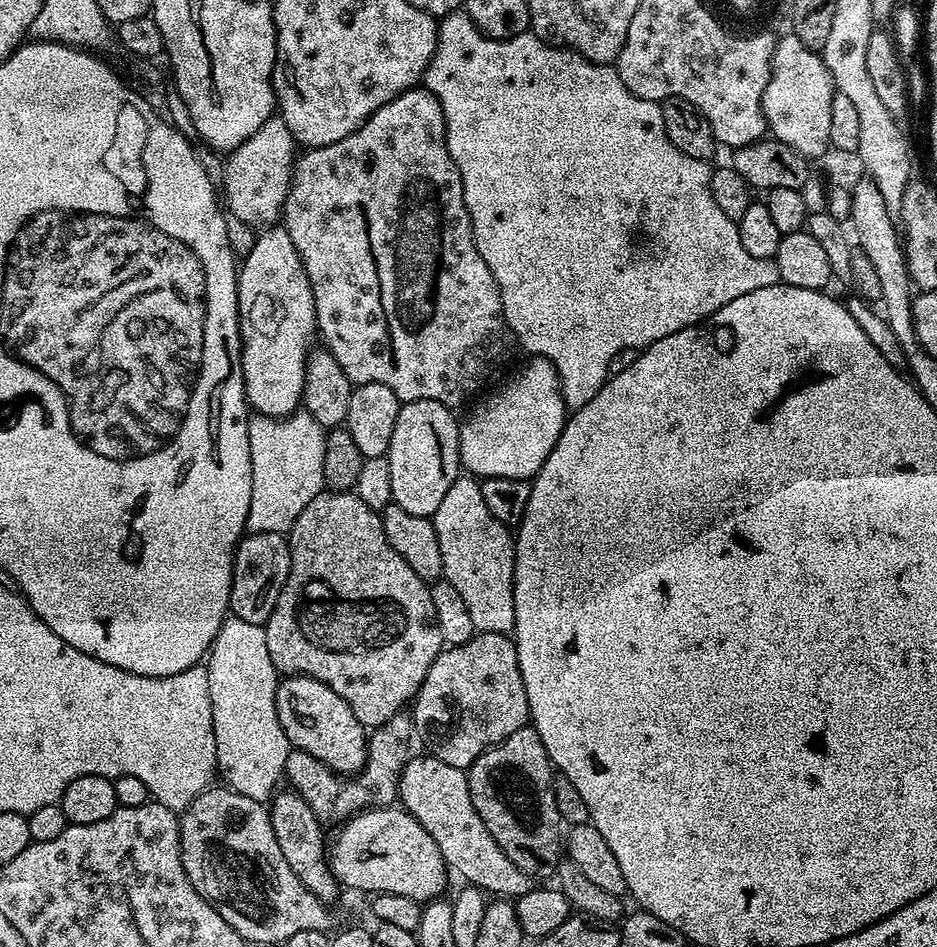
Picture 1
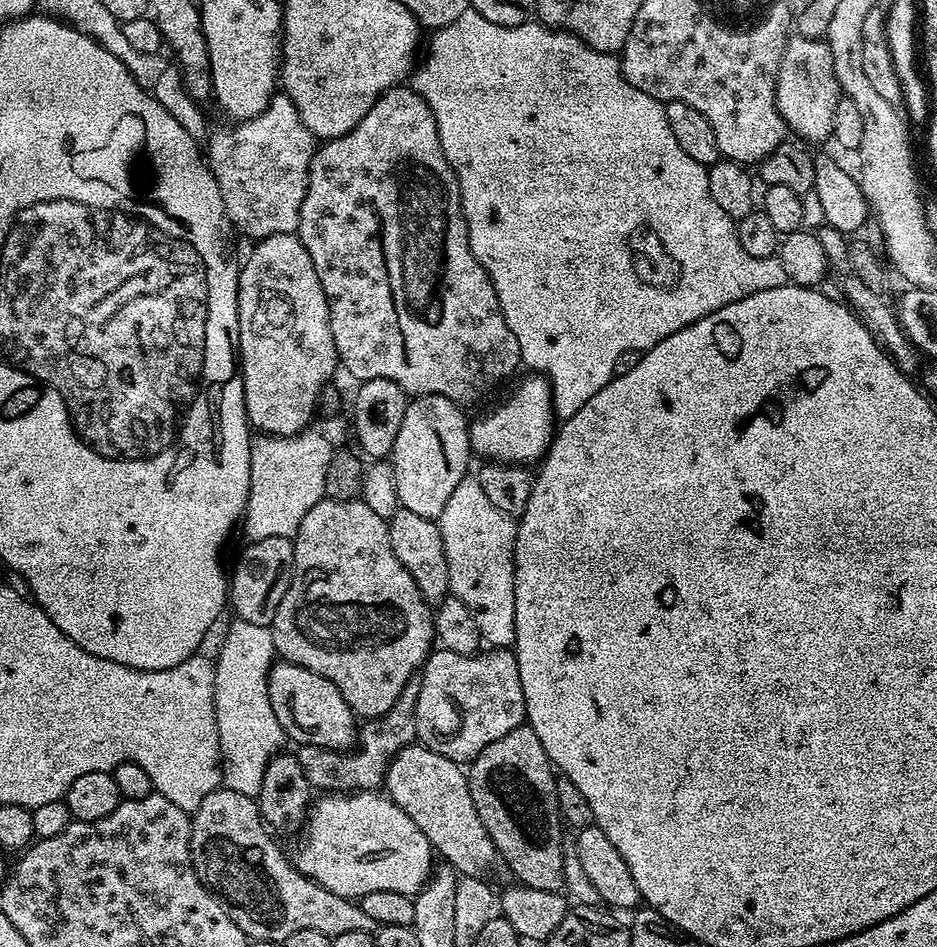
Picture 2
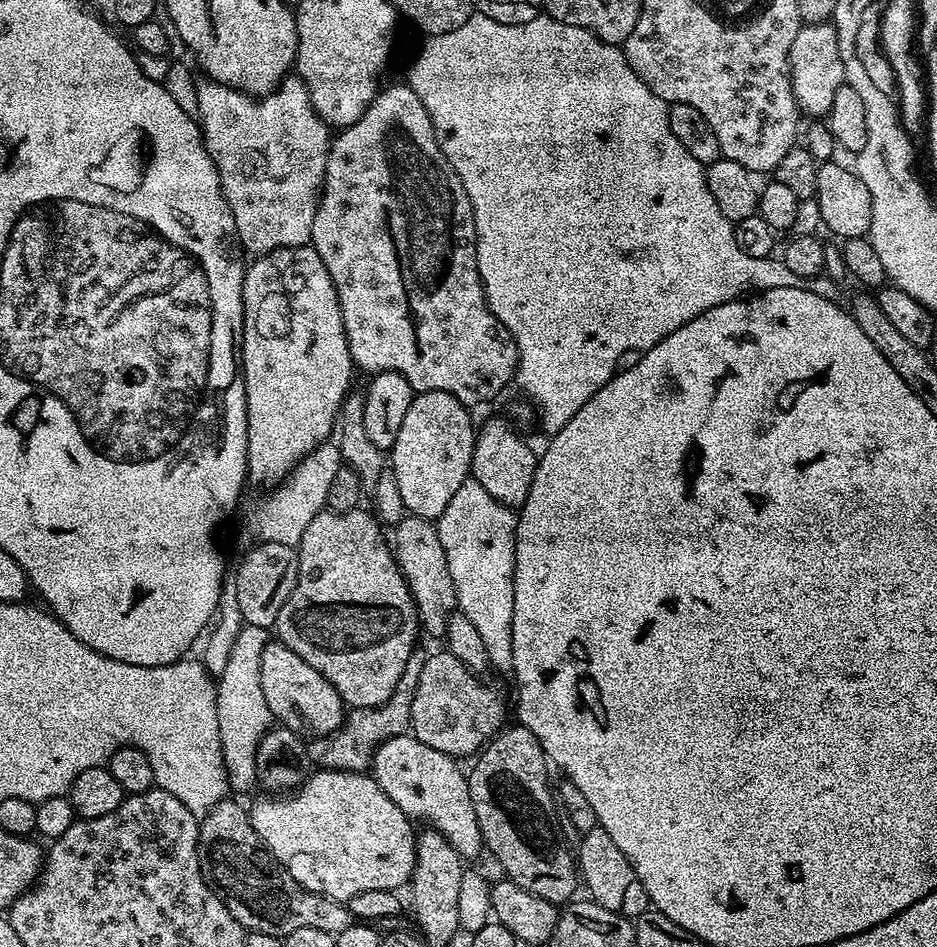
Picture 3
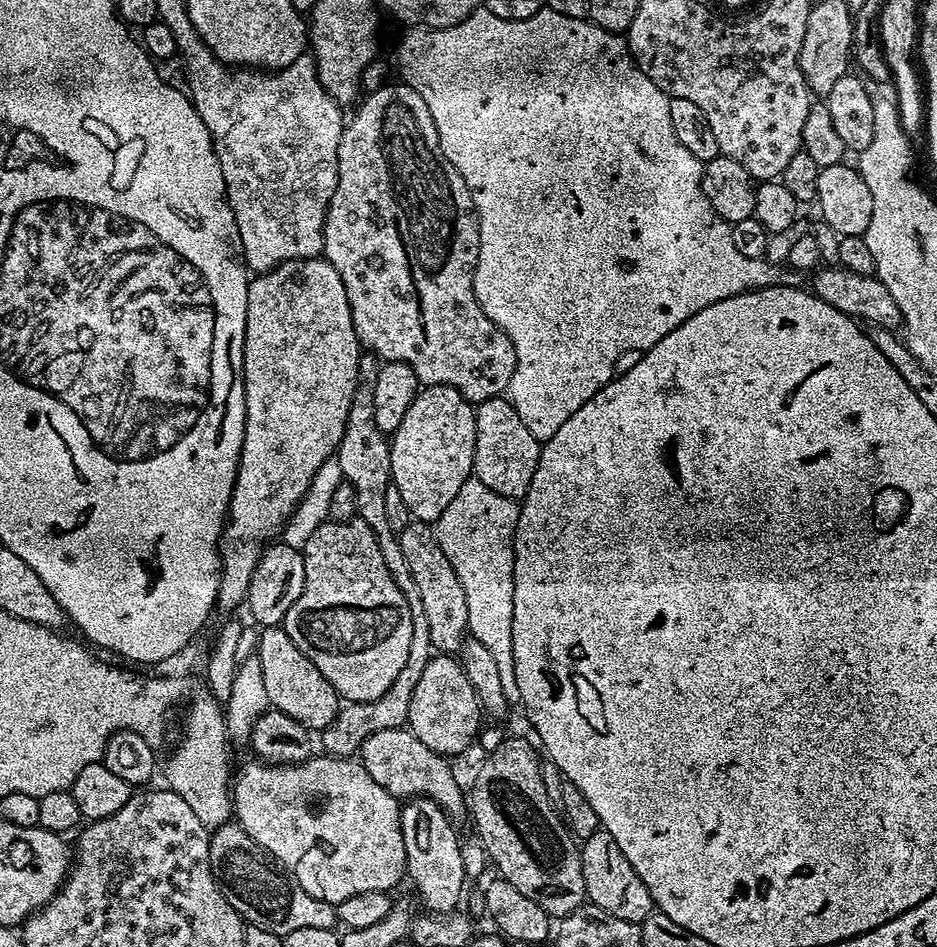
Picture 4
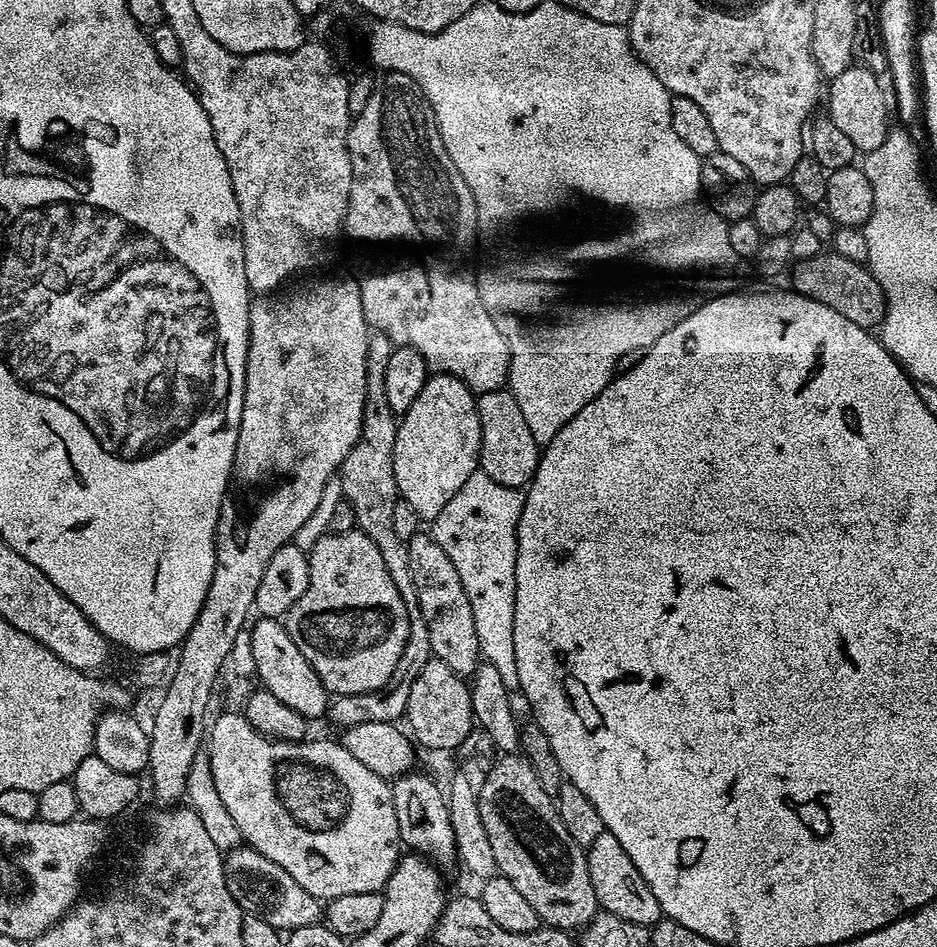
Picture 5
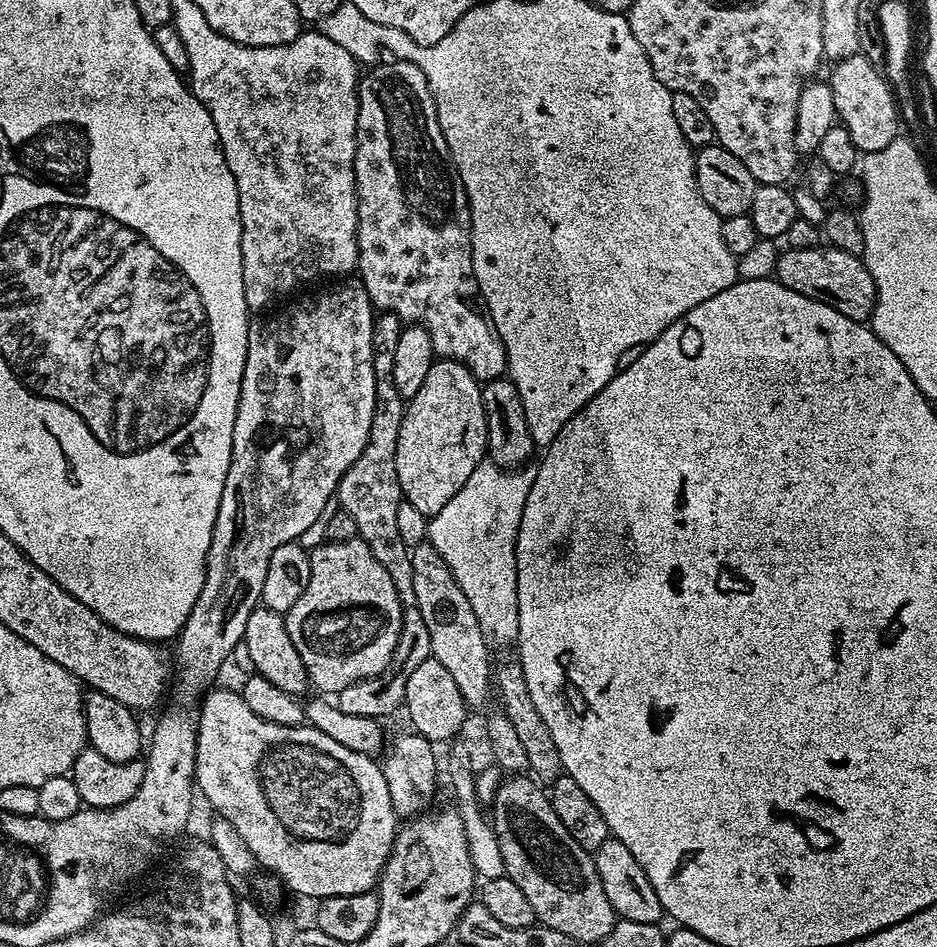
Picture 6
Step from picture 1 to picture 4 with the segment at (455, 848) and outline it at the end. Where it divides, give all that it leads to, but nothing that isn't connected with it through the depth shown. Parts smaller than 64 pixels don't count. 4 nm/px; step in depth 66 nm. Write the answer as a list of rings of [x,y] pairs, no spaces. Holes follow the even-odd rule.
[[[407,727],[387,728],[378,730],[366,738],[364,745],[360,747],[358,759],[364,765],[365,770],[386,790],[397,798],[415,798],[425,796],[435,802],[450,818],[465,815],[466,792],[460,789],[456,776],[445,757],[440,756],[430,746],[418,742],[418,738]]]

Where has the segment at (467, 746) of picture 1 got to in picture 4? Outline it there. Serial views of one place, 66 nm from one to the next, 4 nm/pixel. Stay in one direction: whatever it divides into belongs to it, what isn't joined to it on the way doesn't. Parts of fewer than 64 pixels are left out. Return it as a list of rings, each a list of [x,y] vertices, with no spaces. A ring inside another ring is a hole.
[[[448,654],[433,655],[418,678],[418,686],[414,686],[414,694],[410,694],[407,727],[416,735],[418,742],[430,746],[430,750],[442,757],[453,758],[471,746],[472,739],[480,732],[480,720],[480,703],[459,659]]]

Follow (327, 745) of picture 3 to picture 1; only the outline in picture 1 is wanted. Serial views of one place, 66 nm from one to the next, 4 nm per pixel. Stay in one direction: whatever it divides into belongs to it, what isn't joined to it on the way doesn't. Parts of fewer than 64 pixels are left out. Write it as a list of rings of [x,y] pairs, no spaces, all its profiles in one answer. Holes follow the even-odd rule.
[[[402,711],[394,714],[390,722],[371,729],[368,738],[368,757],[364,767],[355,773],[354,778],[345,779],[341,773],[330,770],[330,766],[318,762],[314,754],[306,754],[299,750],[289,751],[284,776],[289,780],[287,783],[309,804],[310,810],[321,822],[343,822],[357,812],[369,808],[387,808],[397,803],[400,775],[408,765],[410,753],[413,751],[412,740],[414,741],[412,717],[407,711]]]

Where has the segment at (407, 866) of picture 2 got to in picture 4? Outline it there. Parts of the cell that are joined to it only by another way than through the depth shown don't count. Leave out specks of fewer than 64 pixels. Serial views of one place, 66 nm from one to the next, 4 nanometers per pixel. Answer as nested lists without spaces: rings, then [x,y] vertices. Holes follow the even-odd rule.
[[[312,754],[308,759],[300,763],[265,763],[259,759],[252,758],[249,764],[244,764],[240,769],[235,769],[234,779],[231,781],[232,803],[234,805],[234,816],[241,828],[258,842],[258,846],[264,849],[281,869],[286,870],[287,875],[306,890],[314,898],[325,900],[337,905],[346,902],[353,894],[366,894],[366,890],[378,890],[379,892],[391,893],[392,887],[406,876],[404,863],[406,862],[406,850],[402,842],[402,826],[400,825],[401,801],[392,796],[370,774],[365,770],[364,765],[356,758],[345,758],[342,756],[329,756],[327,754]]]

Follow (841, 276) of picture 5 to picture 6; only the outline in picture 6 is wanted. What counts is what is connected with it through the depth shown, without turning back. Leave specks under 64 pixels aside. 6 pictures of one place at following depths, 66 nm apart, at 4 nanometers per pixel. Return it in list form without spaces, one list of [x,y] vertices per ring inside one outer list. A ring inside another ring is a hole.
[[[831,246],[788,248],[779,253],[774,276],[782,286],[806,294],[806,298],[826,302],[826,306],[834,306],[834,310],[851,320],[867,321],[876,309],[876,287],[870,270],[861,257],[846,254],[846,250]]]

